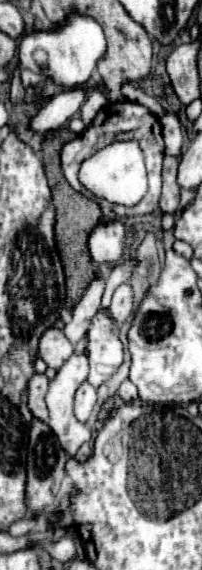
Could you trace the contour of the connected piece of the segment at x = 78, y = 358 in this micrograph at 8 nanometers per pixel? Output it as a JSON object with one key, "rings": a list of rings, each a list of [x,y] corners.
{"rings":[[[74,353],[58,371],[56,371],[56,377],[50,381],[50,389],[46,393],[46,405],[50,409],[50,429],[54,431],[54,435],[58,437],[58,441],[62,443],[64,451],[68,455],[76,455],[76,451],[80,449],[82,443],[90,441],[92,439],[92,431],[86,427],[86,423],[80,423],[76,417],[74,417],[74,411],[72,411],[72,401],[74,401],[74,393],[78,389],[78,385],[82,381],[86,381],[88,377],[88,357],[86,353]]]}

